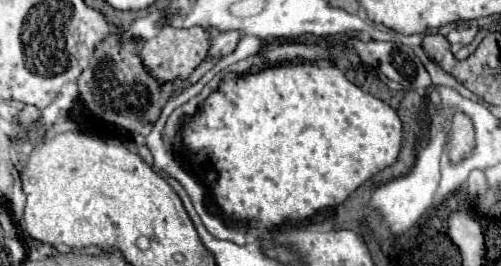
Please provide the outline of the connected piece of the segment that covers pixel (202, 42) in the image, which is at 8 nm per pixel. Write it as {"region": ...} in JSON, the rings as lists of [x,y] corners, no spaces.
{"region":[[[166,24],[162,26],[158,36],[144,40],[140,54],[142,54],[144,66],[152,72],[152,76],[156,76],[156,80],[160,82],[168,82],[168,80],[188,78],[194,72],[194,68],[208,56],[208,48],[210,48],[210,30],[208,28],[202,28],[202,26],[174,28]]]}

